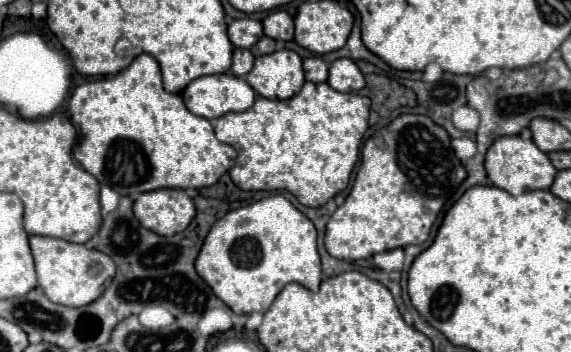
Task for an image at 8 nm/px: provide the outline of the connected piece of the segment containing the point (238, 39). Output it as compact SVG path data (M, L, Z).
M236 19L228 25L228 37L234 47L250 49L262 37L262 23L256 19Z

